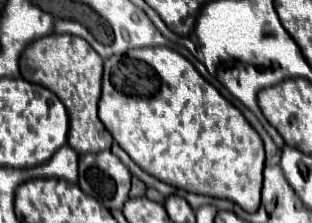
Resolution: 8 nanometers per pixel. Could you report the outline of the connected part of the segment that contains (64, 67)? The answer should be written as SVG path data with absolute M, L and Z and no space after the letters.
M50 34L38 38L20 56L22 78L52 90L64 102L70 116L68 144L80 154L102 152L102 150L110 150L112 146L112 136L98 118L98 100L102 92L100 90L102 66L104 60L98 56L98 52L84 38L70 34Z

